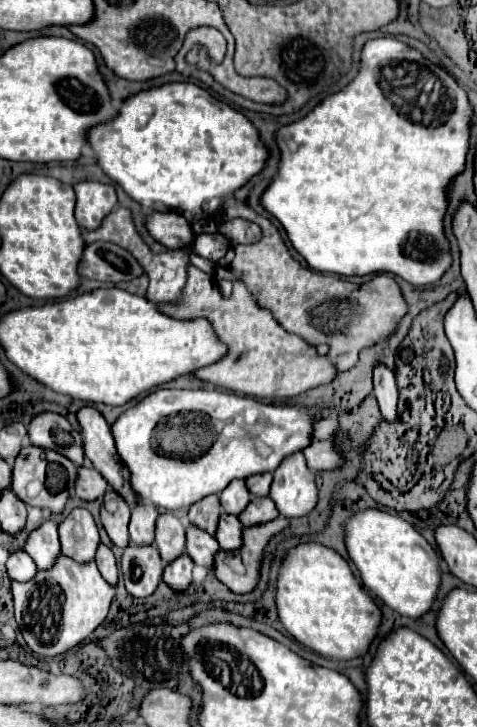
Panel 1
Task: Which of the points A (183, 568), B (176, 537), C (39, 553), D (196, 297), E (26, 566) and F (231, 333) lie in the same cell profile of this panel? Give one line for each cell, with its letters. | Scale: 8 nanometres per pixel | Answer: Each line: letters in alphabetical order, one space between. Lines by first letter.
A
B
C
D F
E

